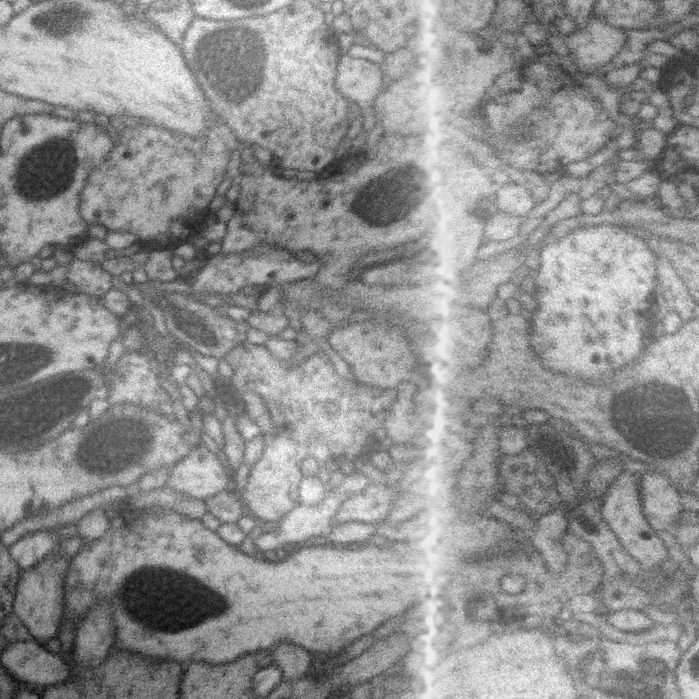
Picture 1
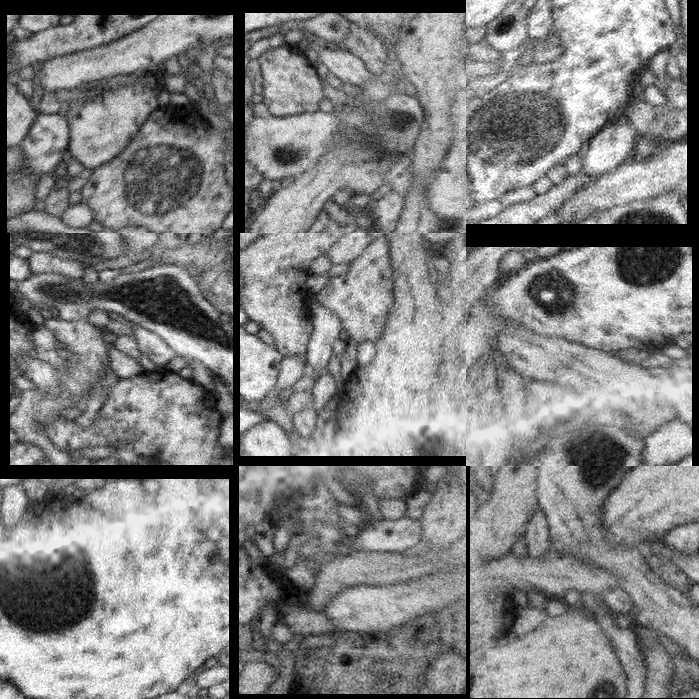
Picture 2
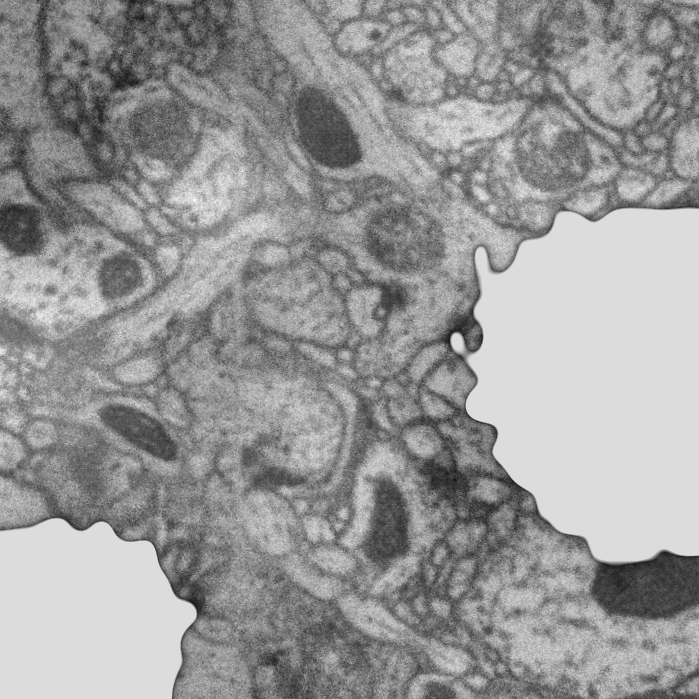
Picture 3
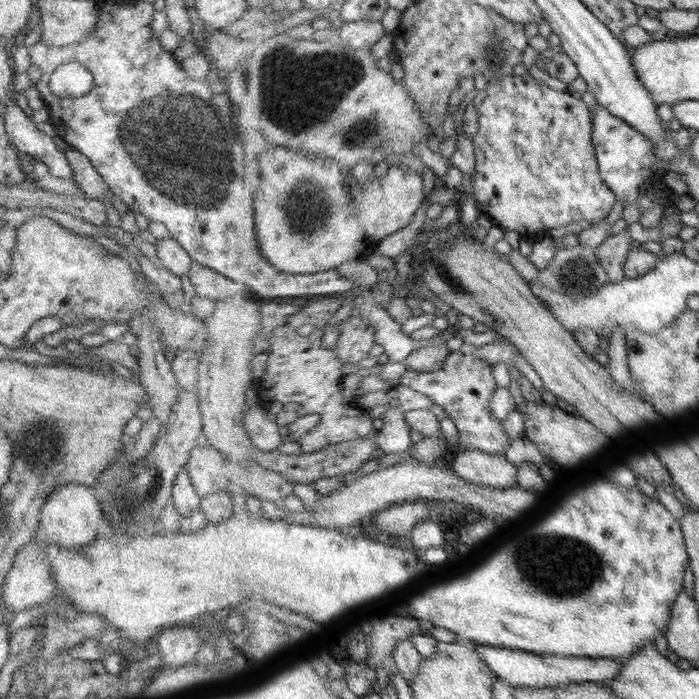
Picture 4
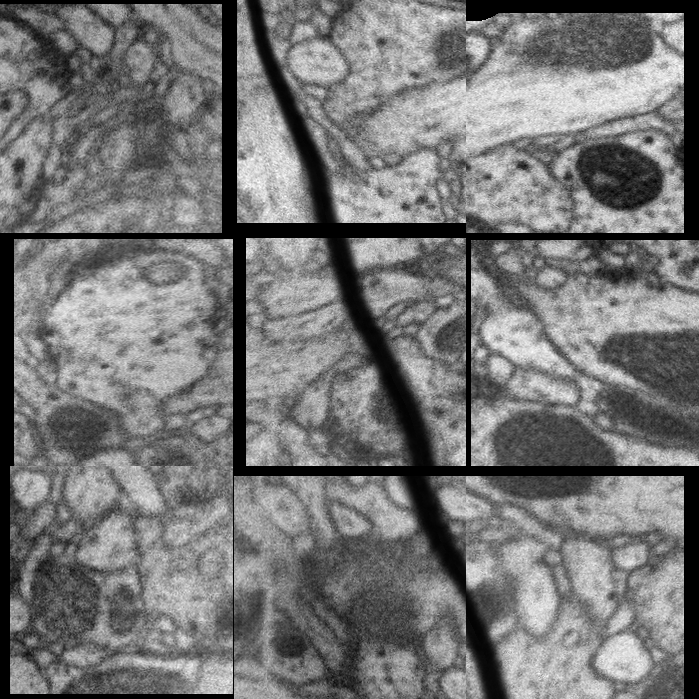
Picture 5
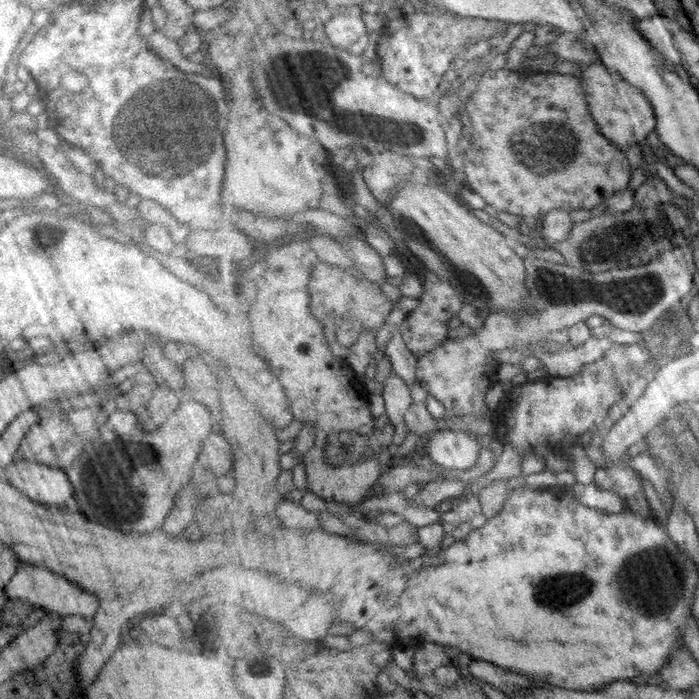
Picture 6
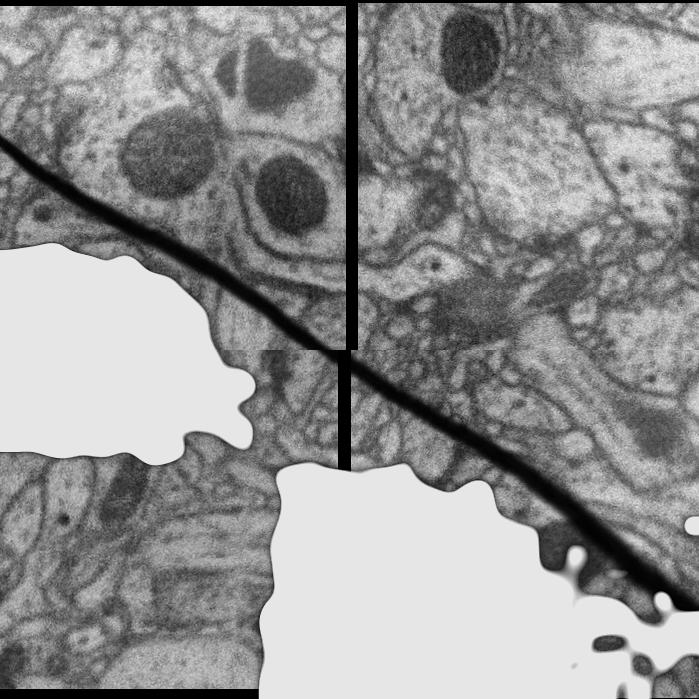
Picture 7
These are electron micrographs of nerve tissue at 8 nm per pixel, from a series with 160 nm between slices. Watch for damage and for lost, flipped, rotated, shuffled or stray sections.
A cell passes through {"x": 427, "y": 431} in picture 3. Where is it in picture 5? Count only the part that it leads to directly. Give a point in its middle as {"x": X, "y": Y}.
{"x": 464, "y": 504}

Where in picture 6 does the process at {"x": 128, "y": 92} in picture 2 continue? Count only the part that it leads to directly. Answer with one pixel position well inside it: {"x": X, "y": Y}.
{"x": 625, "y": 117}

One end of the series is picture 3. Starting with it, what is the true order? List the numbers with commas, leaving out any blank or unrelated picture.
3, 2, 6, 4, 7, 1, 5

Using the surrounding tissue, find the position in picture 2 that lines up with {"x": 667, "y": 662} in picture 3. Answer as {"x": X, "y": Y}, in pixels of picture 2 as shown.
{"x": 29, "y": 684}

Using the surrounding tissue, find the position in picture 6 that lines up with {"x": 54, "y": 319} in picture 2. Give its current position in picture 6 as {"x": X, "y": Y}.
{"x": 650, "y": 325}

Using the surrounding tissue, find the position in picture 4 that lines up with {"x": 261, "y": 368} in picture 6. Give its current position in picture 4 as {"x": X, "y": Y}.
{"x": 248, "y": 388}

